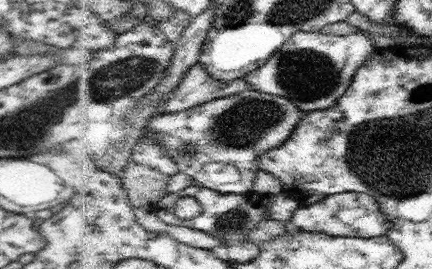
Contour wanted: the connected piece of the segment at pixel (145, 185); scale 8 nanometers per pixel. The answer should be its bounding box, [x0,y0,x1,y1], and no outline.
[122,160,169,209]

